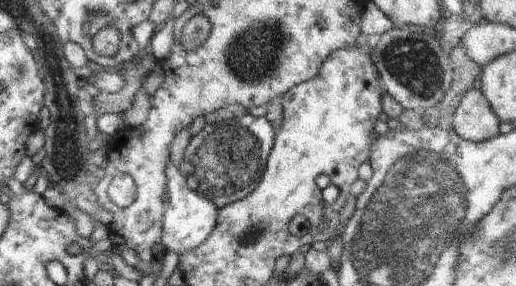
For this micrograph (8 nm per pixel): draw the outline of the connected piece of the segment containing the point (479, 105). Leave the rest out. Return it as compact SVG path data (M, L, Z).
M477 89L468 90L453 116L453 130L465 140L481 142L500 134L500 120L495 116L485 95Z

